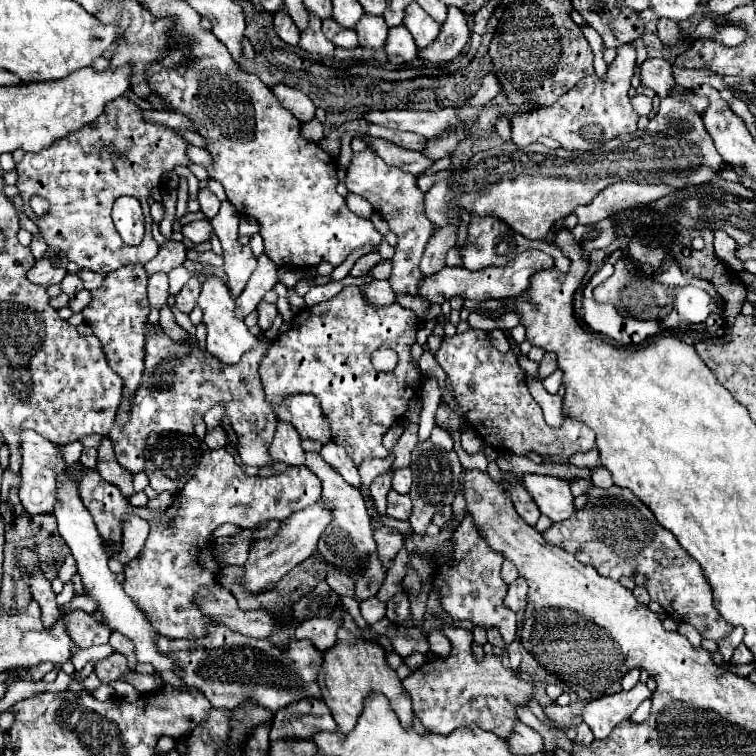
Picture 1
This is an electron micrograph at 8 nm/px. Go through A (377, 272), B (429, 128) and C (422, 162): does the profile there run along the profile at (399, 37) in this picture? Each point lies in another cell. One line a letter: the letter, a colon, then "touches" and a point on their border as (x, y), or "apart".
A: apart
B: apart
C: apart

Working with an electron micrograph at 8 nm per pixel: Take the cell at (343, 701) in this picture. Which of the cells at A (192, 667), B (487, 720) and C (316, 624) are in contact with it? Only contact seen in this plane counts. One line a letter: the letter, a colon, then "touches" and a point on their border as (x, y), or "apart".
A: touches (318, 676)
B: touches (409, 696)
C: touches (336, 640)

